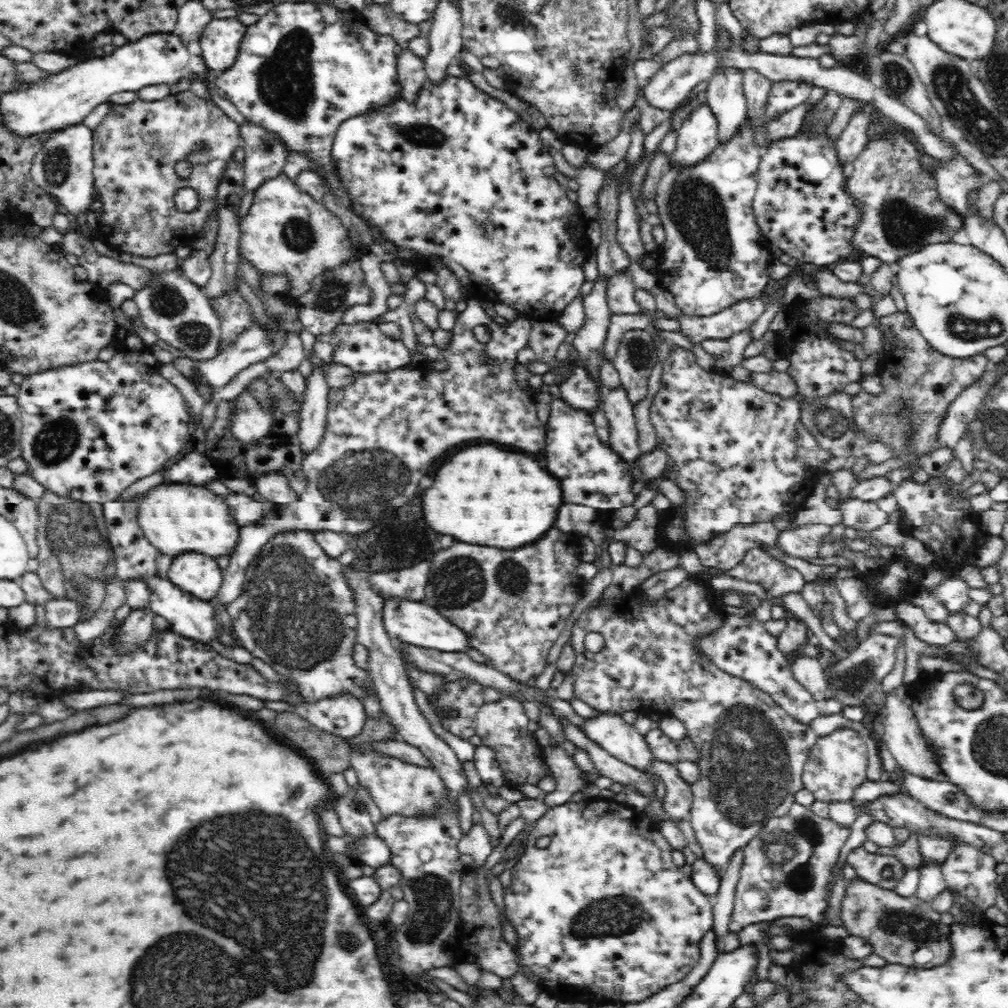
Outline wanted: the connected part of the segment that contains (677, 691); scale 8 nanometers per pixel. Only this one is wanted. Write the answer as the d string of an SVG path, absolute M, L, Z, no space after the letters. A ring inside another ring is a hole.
M690 577L657 599L646 601L644 592L635 589L607 601L600 598L588 604L580 612L572 630L570 643L576 651L576 658L569 672L574 675L574 698L600 712L634 710L641 714L666 711L683 722L686 736L697 744L700 751L695 762L700 767L700 780L691 784L693 803L689 821L704 851L703 860L708 860L710 867L715 868L718 875L723 875L732 856L759 836L768 820L784 817L790 811L795 803L794 796L804 788L802 772L817 736L810 725L800 724L788 716L767 692L758 690L752 683L744 684L744 679L736 680L734 675L724 676L724 672L716 672L712 664L696 664L696 660L692 660L688 636L708 632L708 628L720 624L712 612L722 608L723 604L721 600L716 603L716 599L710 597L710 589L709 583ZM588 632L598 632L604 637L600 652L594 653L584 647L584 636Z

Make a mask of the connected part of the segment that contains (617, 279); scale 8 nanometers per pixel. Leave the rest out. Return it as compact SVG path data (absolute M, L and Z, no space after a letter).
M628 269L620 272L618 276L614 276L612 280L607 282L605 293L606 304L611 316L614 316L614 314L649 313L640 310L634 300L635 289Z

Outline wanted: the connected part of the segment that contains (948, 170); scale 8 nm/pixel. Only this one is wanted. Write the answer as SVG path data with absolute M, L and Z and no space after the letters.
M957 156L952 159L934 159L936 190L944 204L965 218L968 194L989 185L966 161Z

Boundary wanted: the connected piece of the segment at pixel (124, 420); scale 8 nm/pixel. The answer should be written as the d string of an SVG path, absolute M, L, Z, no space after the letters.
M130 324L125 331L124 344L122 349L117 350L116 354L110 361L96 360L86 362L80 365L66 365L58 369L49 369L47 372L34 373L26 376L24 382L20 385L19 394L16 397L19 405L19 413L21 414L21 449L22 458L27 460L30 465L28 474L33 477L45 490L52 491L58 496L76 499L83 503L106 504L108 500L116 500L116 496L122 494L130 485L138 482L138 480L146 478L156 472L161 472L170 462L174 460L177 454L184 452L191 443L192 438L189 433L188 411L181 392L177 386L168 382L162 377L160 367L154 368L157 364L155 357L149 352L150 347L140 338L134 325Z

